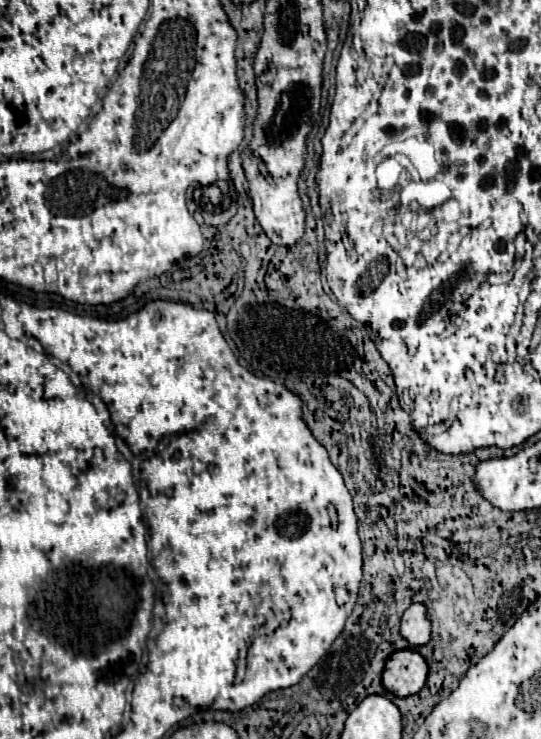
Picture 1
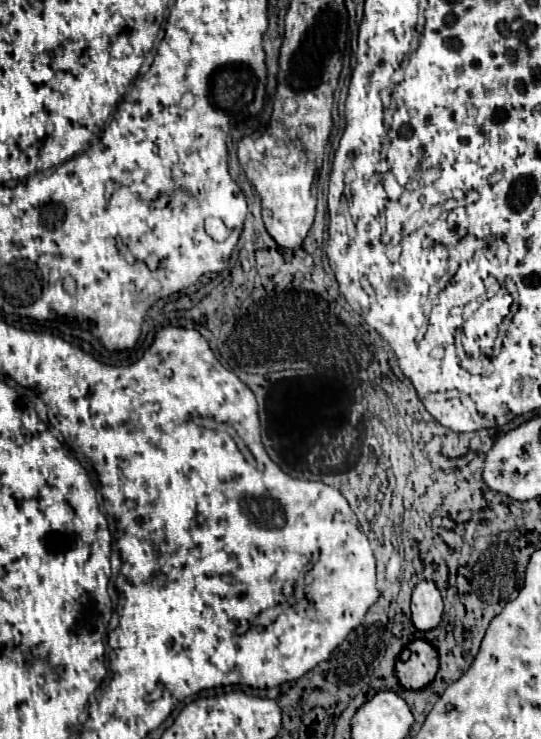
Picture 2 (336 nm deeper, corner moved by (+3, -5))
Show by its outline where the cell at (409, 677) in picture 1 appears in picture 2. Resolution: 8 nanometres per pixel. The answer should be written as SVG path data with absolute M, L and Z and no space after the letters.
M417 639L409 645L409 651L409 661L397 661L397 677L405 689L423 689L435 679L439 669L437 649L429 641Z

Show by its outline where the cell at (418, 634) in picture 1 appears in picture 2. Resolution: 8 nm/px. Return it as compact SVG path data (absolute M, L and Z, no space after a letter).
M419 581L415 585L411 599L411 613L413 613L413 625L419 631L435 629L441 623L443 599L433 581Z

